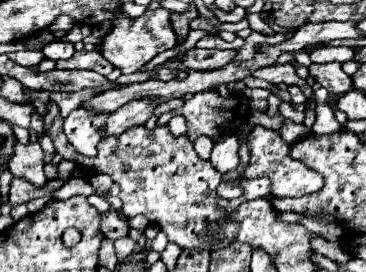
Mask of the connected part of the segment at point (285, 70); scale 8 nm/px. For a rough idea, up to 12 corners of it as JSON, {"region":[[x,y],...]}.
{"region":[[293,64],[259,68],[253,76],[271,84],[295,84],[307,98],[313,96]]}

